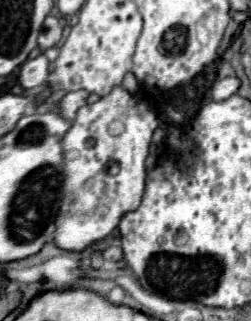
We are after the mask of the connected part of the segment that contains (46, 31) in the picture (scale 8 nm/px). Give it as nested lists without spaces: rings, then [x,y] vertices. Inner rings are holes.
[[[48,16],[42,24],[42,28],[40,28],[40,34],[38,34],[40,52],[44,52],[46,48],[52,48],[52,46],[58,46],[60,40],[62,40],[62,34],[64,34],[62,20],[58,20],[54,16]]]

